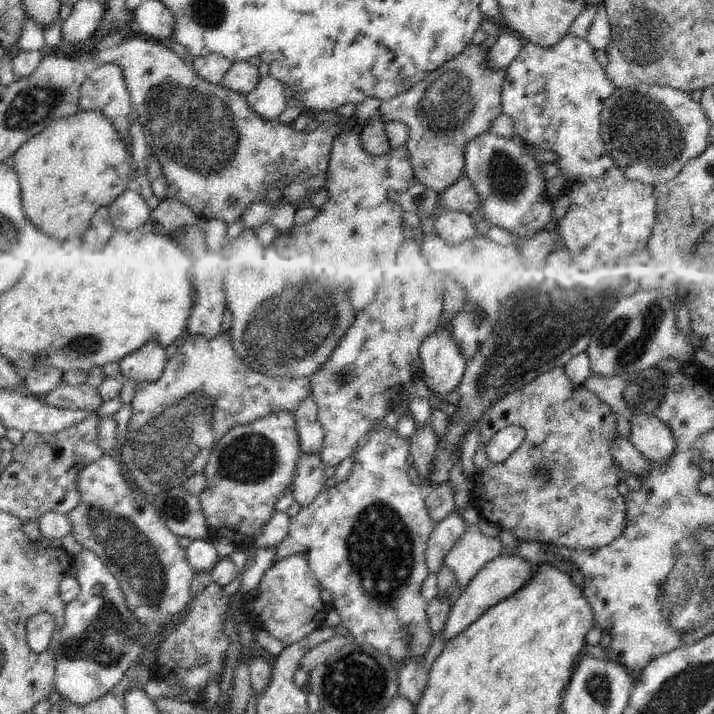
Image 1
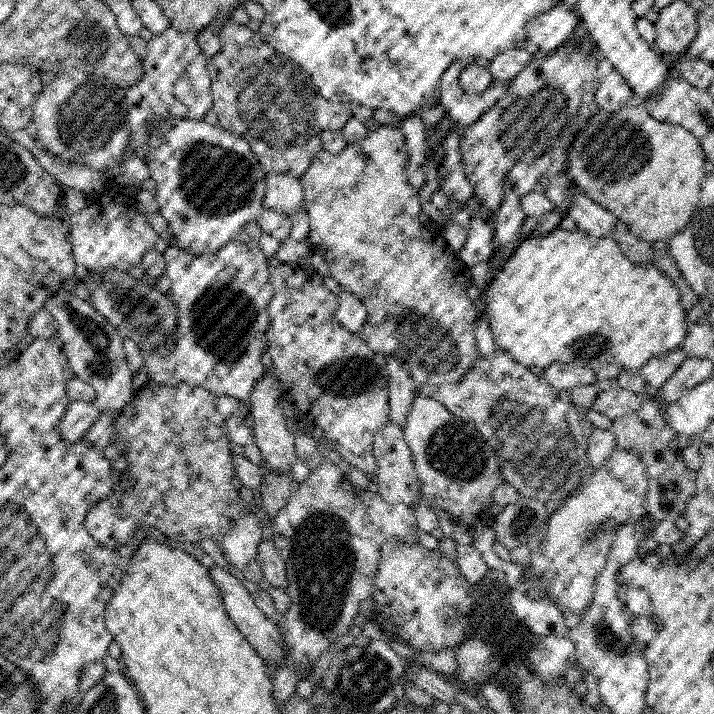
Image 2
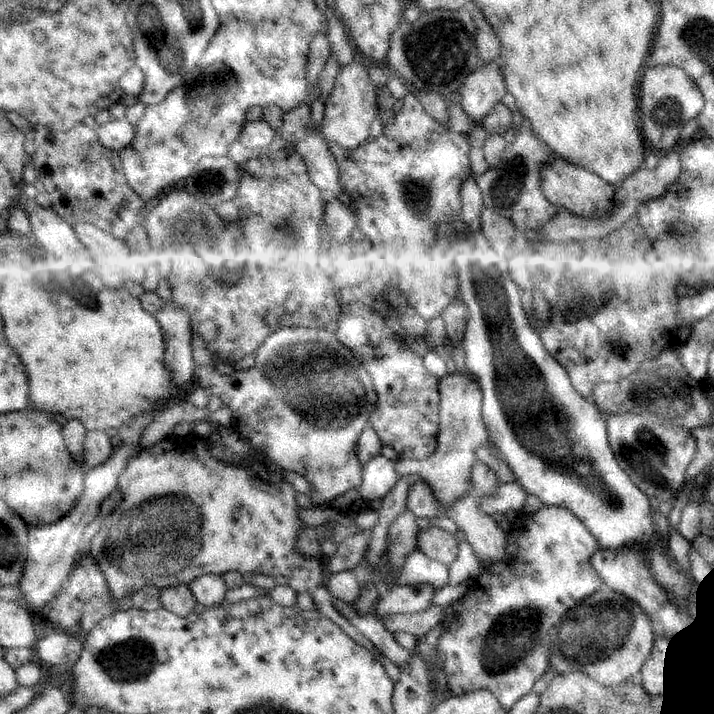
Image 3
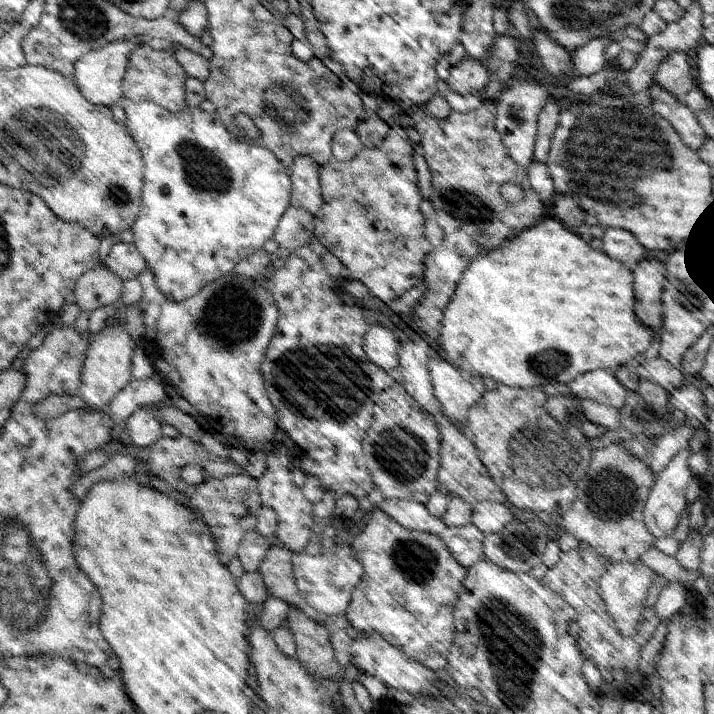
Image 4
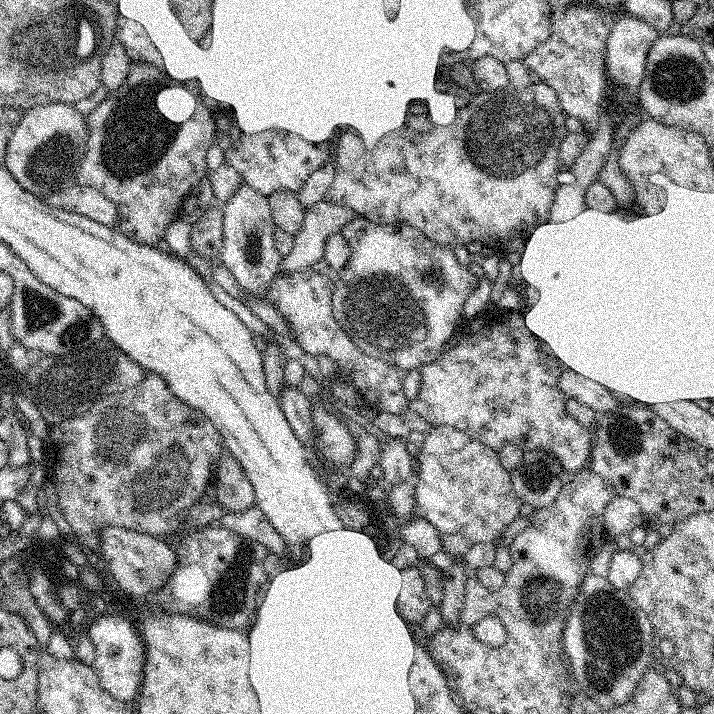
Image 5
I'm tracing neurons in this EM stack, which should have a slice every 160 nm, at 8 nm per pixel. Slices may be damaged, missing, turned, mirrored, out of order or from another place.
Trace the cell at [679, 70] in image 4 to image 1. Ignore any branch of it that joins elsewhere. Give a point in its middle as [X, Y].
[41, 5]

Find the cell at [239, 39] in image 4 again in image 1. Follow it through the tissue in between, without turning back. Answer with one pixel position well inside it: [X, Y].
[459, 101]

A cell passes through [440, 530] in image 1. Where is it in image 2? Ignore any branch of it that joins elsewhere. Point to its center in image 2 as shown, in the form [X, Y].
[275, 572]

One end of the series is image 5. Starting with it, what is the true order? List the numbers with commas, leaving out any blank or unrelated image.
5, 3, 1, 2, 4

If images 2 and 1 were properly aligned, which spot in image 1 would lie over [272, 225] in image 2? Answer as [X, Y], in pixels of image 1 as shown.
[452, 226]

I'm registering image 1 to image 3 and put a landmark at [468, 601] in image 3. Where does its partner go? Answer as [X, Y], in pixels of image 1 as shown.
[523, 143]

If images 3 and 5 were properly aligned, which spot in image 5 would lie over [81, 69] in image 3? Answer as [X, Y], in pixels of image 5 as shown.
[683, 576]

